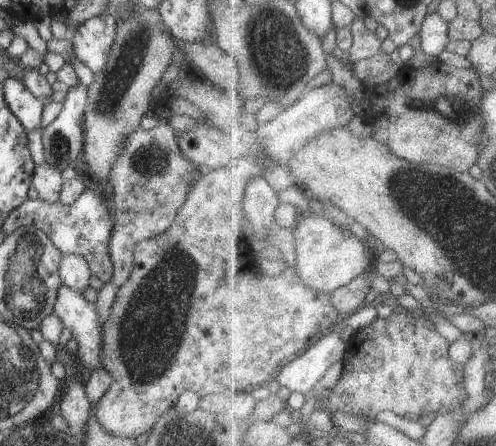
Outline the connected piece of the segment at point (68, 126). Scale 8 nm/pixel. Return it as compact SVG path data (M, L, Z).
M78 84L67 91L58 117L41 130L45 162L60 171L78 166L84 150L82 116L88 102L87 88Z

